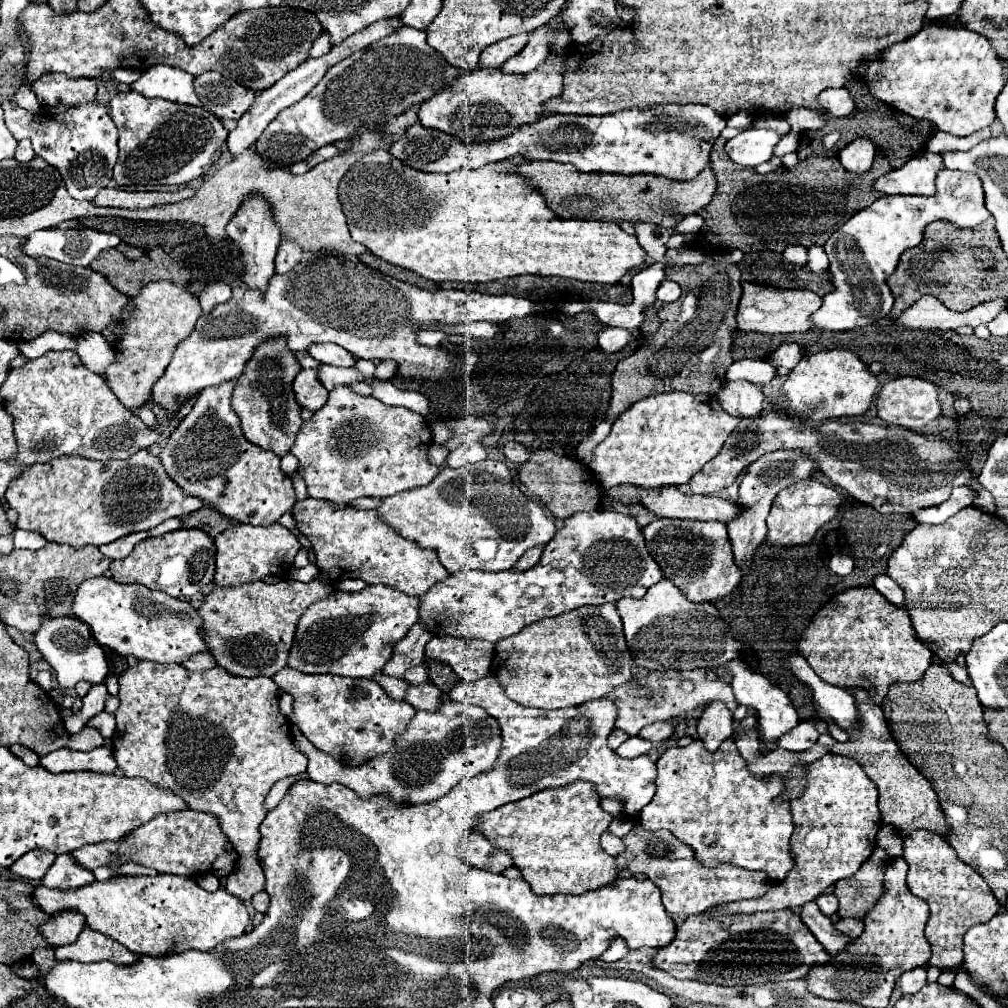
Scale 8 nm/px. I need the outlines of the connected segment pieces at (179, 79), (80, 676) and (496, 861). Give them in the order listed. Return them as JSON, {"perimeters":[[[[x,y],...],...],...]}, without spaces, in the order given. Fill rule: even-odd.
{"perimeters":[[[[168,65],[146,69],[130,87],[146,97],[164,97],[178,105],[202,105],[194,91],[194,75]]],[[[42,617],[40,629],[34,633],[34,643],[42,657],[52,665],[56,671],[58,685],[62,689],[72,689],[78,681],[88,683],[102,683],[108,675],[108,663],[100,645],[92,637],[88,625],[76,617]]],[[[472,831],[460,841],[460,859],[492,873],[502,873],[514,865],[512,857],[504,849],[496,849],[480,831]]]]}

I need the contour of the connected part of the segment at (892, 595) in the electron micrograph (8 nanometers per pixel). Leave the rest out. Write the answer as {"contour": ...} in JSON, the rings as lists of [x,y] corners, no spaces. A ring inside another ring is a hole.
{"contour":[[[880,575],[874,579],[874,587],[896,607],[904,609],[904,589],[888,575]]]}

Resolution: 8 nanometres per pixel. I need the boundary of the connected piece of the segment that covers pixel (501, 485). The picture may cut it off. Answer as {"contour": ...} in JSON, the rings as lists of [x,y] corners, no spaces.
{"contour":[[[490,459],[462,469],[444,467],[428,485],[414,487],[396,493],[392,497],[386,497],[378,507],[378,513],[400,535],[416,541],[420,547],[434,549],[438,553],[440,563],[448,569],[448,573],[456,573],[464,569],[480,569],[480,571],[512,569],[526,549],[534,545],[546,545],[556,535],[556,525],[544,513],[544,509],[538,507],[532,499],[528,499],[512,483],[508,465]]]}

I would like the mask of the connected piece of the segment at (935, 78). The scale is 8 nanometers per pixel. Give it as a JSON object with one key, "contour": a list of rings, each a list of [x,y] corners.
{"contour":[[[928,25],[876,57],[864,57],[856,69],[870,95],[914,119],[926,119],[940,131],[966,137],[996,119],[994,103],[1004,87],[1002,63],[980,33],[964,27]]]}

